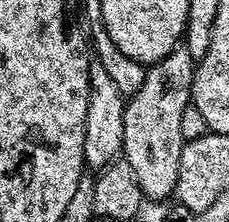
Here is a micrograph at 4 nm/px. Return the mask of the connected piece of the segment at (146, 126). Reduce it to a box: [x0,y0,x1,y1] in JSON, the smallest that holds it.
[121,48,195,201]

